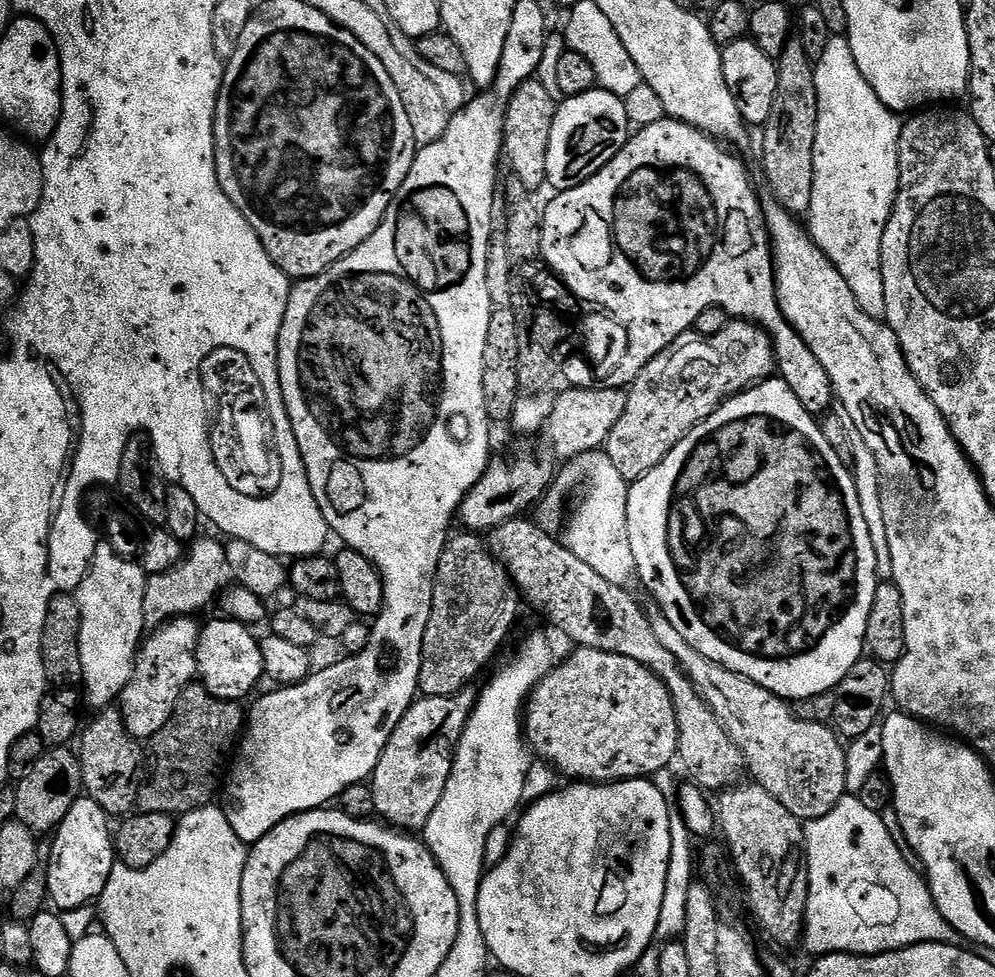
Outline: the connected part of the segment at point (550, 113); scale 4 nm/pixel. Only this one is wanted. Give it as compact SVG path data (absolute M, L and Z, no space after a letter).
M540 78L522 82L522 86L514 90L504 115L502 152L506 157L506 164L512 167L511 175L516 176L518 182L522 182L522 186L526 186L532 194L536 194L540 187L543 189L548 179L546 154L550 150L550 134L558 107L558 100L553 89L549 85L548 88L540 81Z

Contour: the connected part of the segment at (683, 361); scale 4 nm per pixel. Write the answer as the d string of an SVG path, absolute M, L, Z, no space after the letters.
M733 319L721 332L713 336L701 336L689 330L671 344L662 354L658 354L649 364L636 375L627 389L628 401L622 418L618 418L618 426L610 430L610 438L606 445L606 454L618 474L629 482L643 478L694 426L698 426L710 414L714 414L724 401L737 396L761 380L767 380L777 371L776 351L772 345L772 337L758 324L750 320Z

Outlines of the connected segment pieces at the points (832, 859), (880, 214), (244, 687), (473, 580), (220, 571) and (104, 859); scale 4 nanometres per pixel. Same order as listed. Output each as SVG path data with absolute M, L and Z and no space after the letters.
M846 794L830 814L804 824L808 901L803 947L808 947L813 957L819 958L831 956L834 952L846 952L850 956L881 956L883 952L896 952L915 944L956 944L958 933L937 910L927 879L902 858L902 850L894 846L894 838L890 838L890 830L886 830L883 815L858 799Z
M833 35L832 40L826 46L826 50L822 50L819 60L815 61L814 67L816 69L816 93L818 94L818 126L816 127L816 137L814 138L814 188L810 198L810 210L806 213L806 227L812 241L824 251L826 258L830 258L830 262L838 270L838 274L842 274L842 278L846 278L846 286L850 286L850 290L854 290L854 298L858 302L858 306L862 306L862 310L866 314L880 318L883 317L886 310L886 294L882 286L882 270L880 269L882 234L886 230L886 222L892 213L896 196L900 193L898 146L900 145L902 120L897 113L892 112L881 102L878 94L874 94L870 82L866 82L862 70L858 70L858 62L854 62L854 54L847 35Z
M219 618L205 623L196 640L196 671L204 687L223 700L244 702L244 699L265 679L260 640L249 625Z
M453 535L438 558L438 570L434 578L434 598L430 610L430 622L426 626L424 645L422 646L422 670L420 671L419 691L424 696L452 696L473 683L472 679L491 662L500 648L500 643L508 636L516 615L522 608L522 597L516 591L515 584L487 543L479 535Z
M197 538L191 541L190 547L183 553L183 559L172 569L148 576L144 595L144 622L149 629L155 630L167 620L176 620L179 616L195 617L200 614L196 612L202 611L216 595L217 599L229 583L227 580L230 580L230 573L225 545L221 542L219 544L216 540L204 539Z
M81 796L57 828L49 866L48 898L59 911L87 905L104 892L116 863L114 834L108 823L108 814L92 799Z

